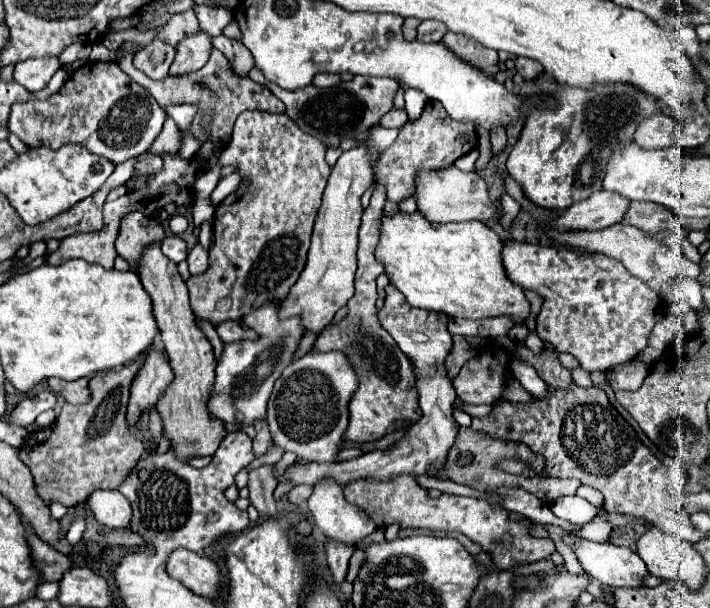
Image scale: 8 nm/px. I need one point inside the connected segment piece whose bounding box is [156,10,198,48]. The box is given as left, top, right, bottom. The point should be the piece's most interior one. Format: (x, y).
(183, 24)

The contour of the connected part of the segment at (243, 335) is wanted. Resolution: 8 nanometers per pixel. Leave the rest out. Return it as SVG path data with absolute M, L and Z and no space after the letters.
M232 320L222 322L220 328L216 328L216 330L218 330L222 342L238 342L238 340L246 340L246 338L250 338L250 340L256 338L256 334L252 330L246 330L240 326L240 322L232 322Z

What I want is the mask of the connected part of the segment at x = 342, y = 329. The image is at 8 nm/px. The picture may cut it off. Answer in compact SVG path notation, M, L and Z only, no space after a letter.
M376 182L370 198L370 206L364 210L360 226L360 246L358 246L358 270L356 270L356 294L348 302L348 316L336 324L322 330L316 340L314 350L340 350L344 352L356 374L360 378L360 388L350 400L350 426L344 434L350 442L376 442L382 436L404 428L406 422L416 422L420 414L418 392L416 392L416 374L412 362L396 346L392 336L380 326L376 316L376 278L384 272L384 266L376 262L374 250L380 238L380 214L386 202L386 186Z

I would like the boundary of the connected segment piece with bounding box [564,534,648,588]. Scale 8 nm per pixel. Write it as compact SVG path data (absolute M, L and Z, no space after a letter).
M566 534L564 542L576 552L582 568L598 582L610 588L644 588L648 570L640 556L630 548L576 540L572 534Z

